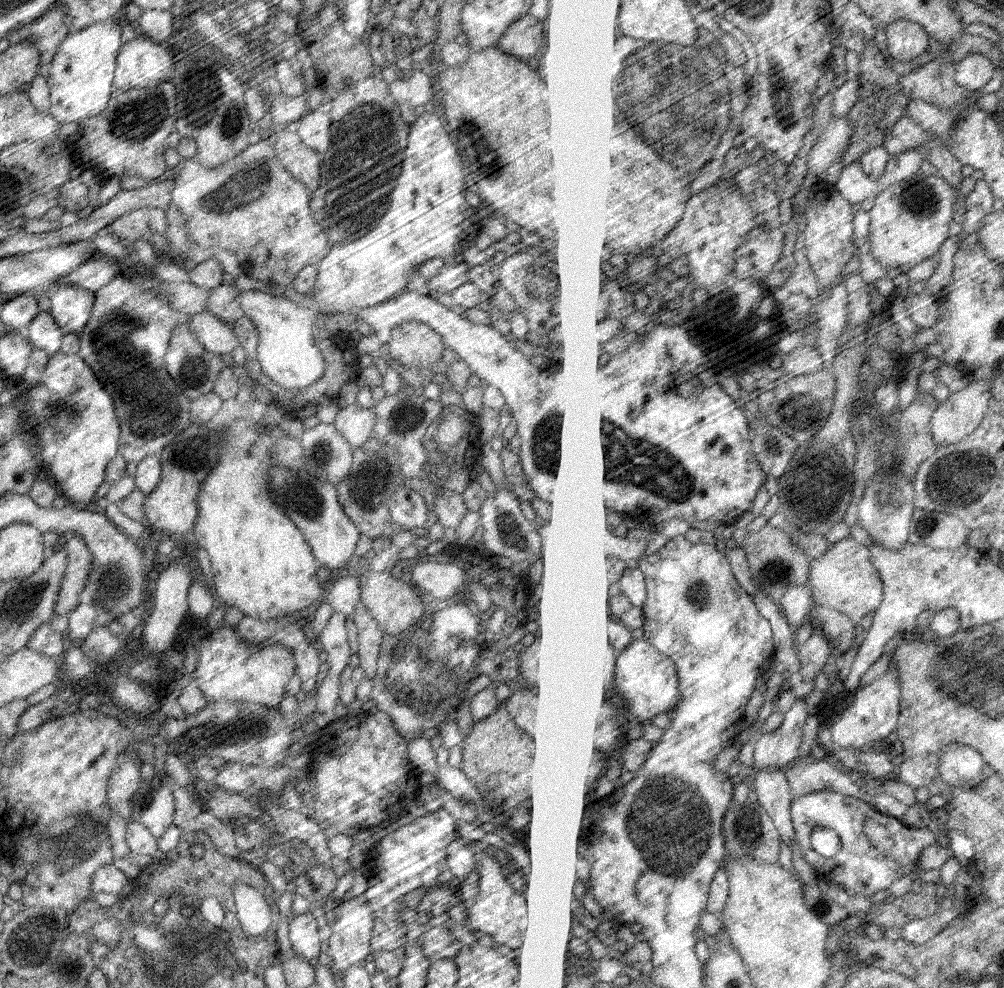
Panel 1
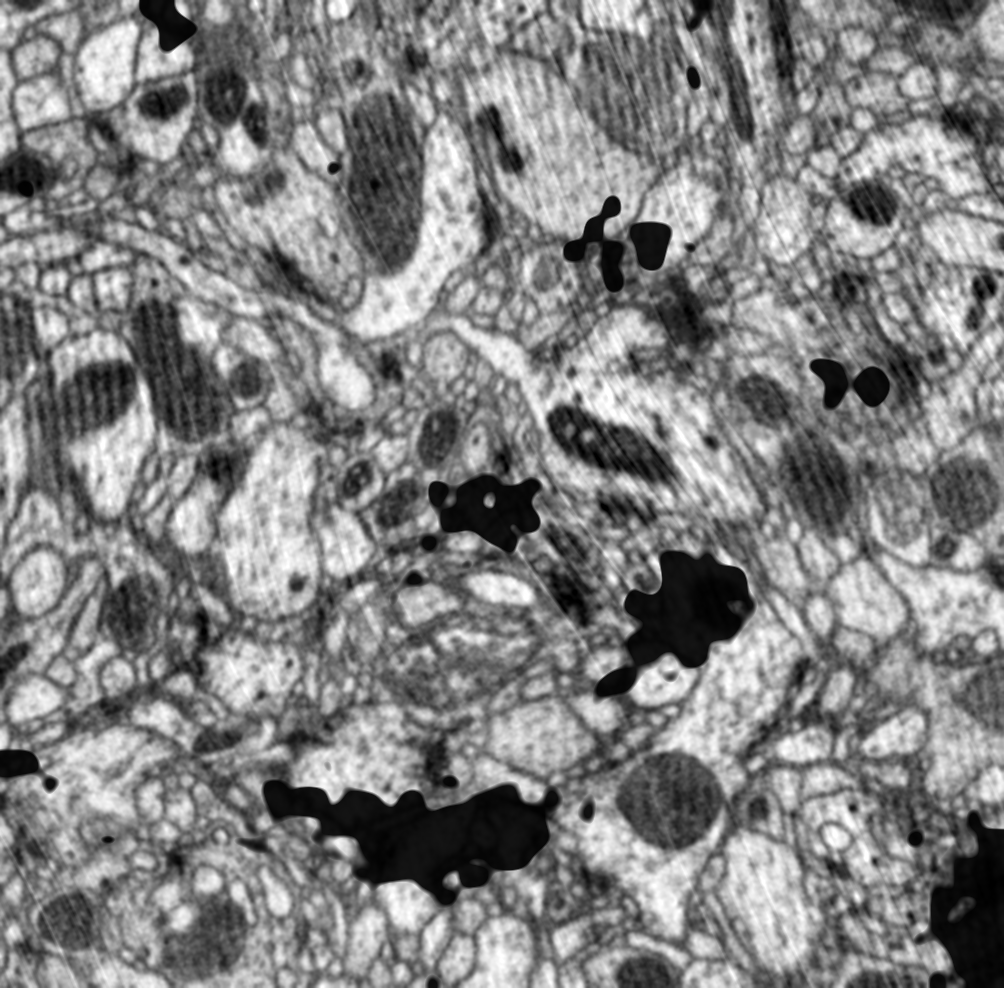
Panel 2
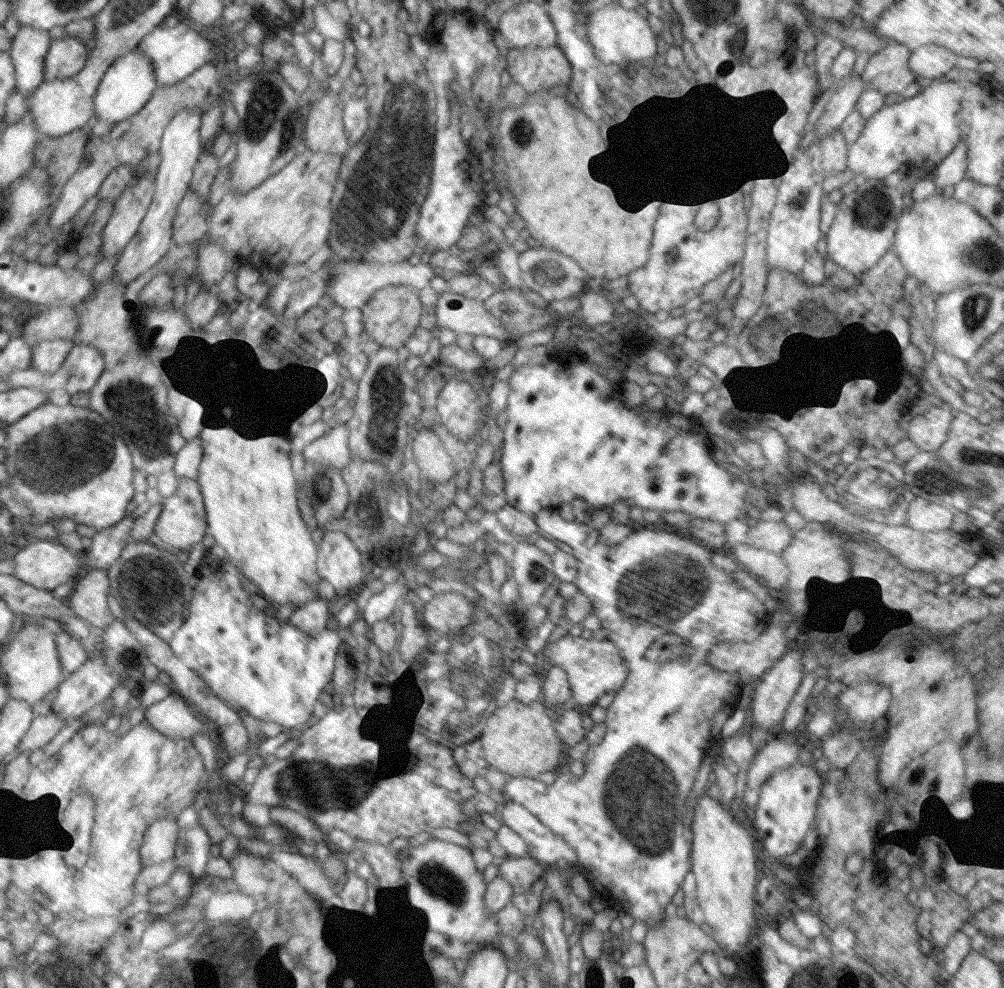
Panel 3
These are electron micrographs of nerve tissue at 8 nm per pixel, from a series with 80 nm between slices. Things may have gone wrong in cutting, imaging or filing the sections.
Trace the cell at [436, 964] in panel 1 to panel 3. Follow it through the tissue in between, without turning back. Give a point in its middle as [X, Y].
[485, 974]

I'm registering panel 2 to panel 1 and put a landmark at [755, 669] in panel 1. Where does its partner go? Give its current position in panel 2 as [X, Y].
[782, 681]

